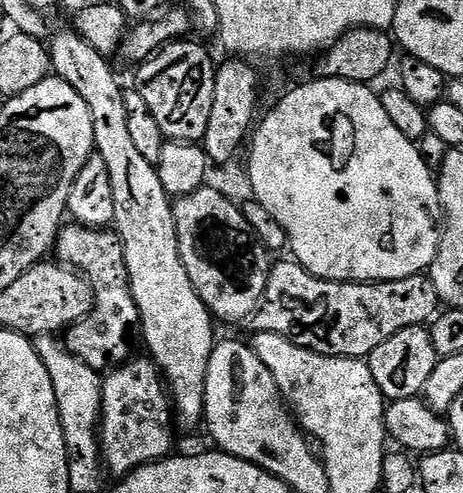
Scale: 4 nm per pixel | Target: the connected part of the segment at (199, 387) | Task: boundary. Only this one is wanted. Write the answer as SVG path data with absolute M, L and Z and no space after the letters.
M74 28L60 30L51 35L50 53L55 77L61 78L90 108L90 120L94 120L95 153L106 160L106 168L110 168L110 188L114 188L114 223L115 233L120 235L124 246L124 255L128 265L128 279L134 300L138 304L138 312L142 323L142 342L148 345L147 353L156 367L160 369L168 387L170 401L174 411L174 422L181 431L201 429L204 422L204 401L206 400L206 368L210 368L210 356L216 347L218 335L212 331L214 319L212 313L202 304L194 284L190 284L190 276L186 276L186 264L182 264L182 256L178 252L178 236L172 215L173 203L170 195L162 188L162 180L158 180L158 172L150 160L145 160L138 153L126 125L126 104L124 90L112 71L107 57L98 53L86 40L80 38Z

